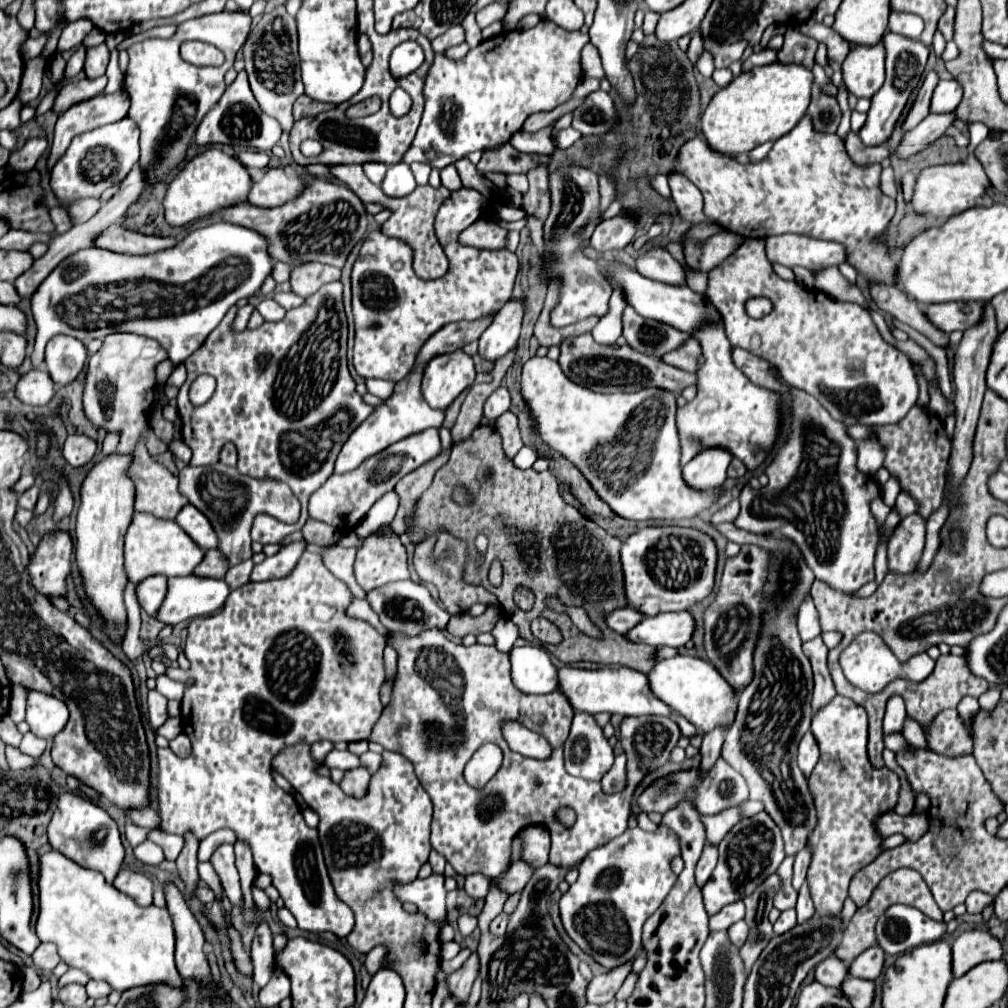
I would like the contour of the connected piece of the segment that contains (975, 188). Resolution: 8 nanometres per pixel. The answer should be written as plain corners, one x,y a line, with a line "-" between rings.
969,123
969,157
963,163
955,165
937,165
937,167
925,167
915,183
915,191
911,197
913,211
917,215
933,215
933,217
945,217
949,219
951,215
959,215
965,209
971,209
975,205
975,199
983,195
989,187
989,179
981,167
981,163
975,159
973,149
977,143
981,143
987,137
989,129
983,123

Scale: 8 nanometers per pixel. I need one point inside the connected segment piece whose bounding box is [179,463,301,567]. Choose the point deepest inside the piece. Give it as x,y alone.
229,500

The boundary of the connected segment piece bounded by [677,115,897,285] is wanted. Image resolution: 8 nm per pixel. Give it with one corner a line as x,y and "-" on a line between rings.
805,115
789,135
783,135
773,143
769,155
759,163
739,163
727,155
717,155
709,151
709,145
695,137
687,141
677,159
677,171
685,173
703,193
705,207
703,213
727,231
741,237
765,237
765,235
807,235
815,239
841,243
847,251
847,263
865,277
869,285
885,283
897,285
897,265
891,259
887,245
887,225
895,213
895,199
889,199
879,189
881,165
857,165
845,151
845,145
837,133
815,131
809,115

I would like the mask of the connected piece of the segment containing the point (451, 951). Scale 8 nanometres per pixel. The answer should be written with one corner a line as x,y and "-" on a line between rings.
457,941
443,943
443,945
441,945
441,961
449,961
449,959
453,959
459,951
461,951
461,945
459,945

